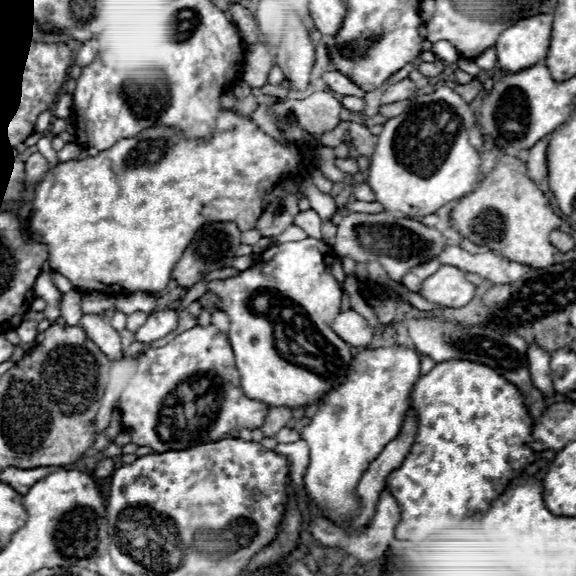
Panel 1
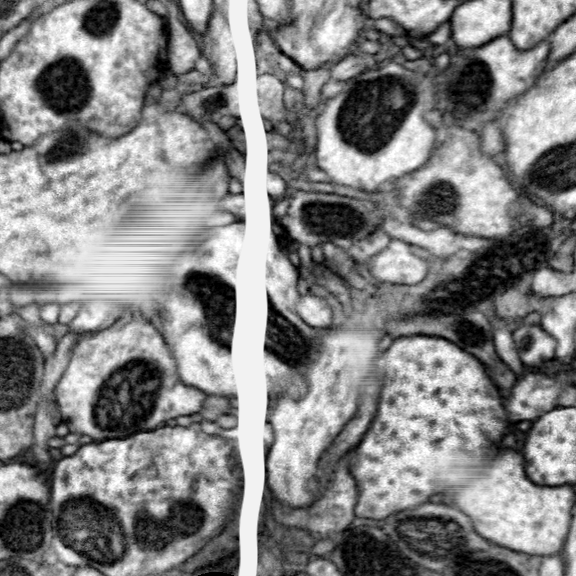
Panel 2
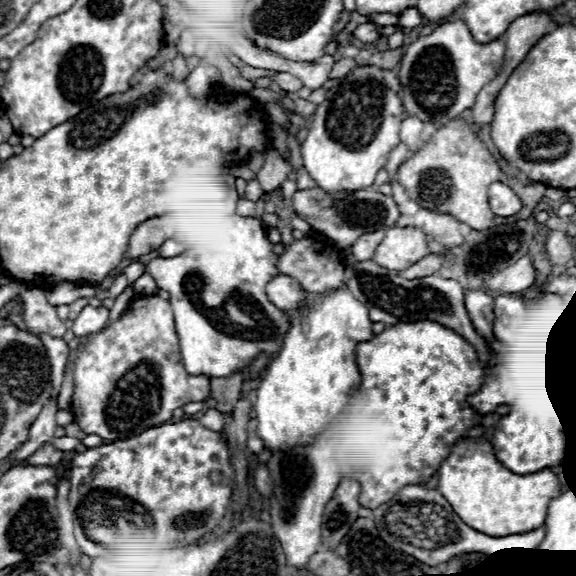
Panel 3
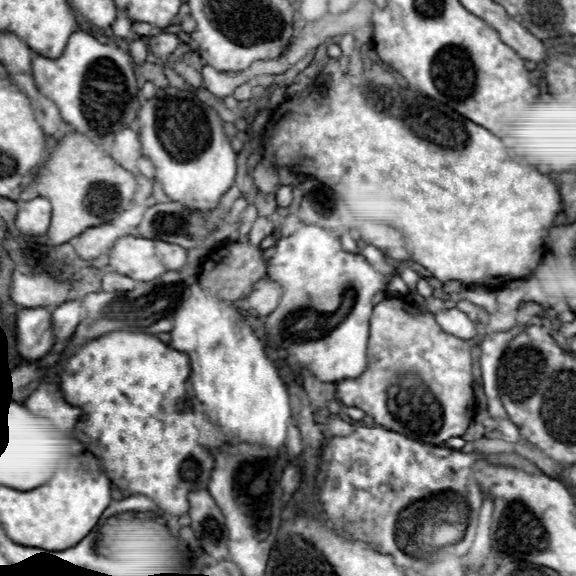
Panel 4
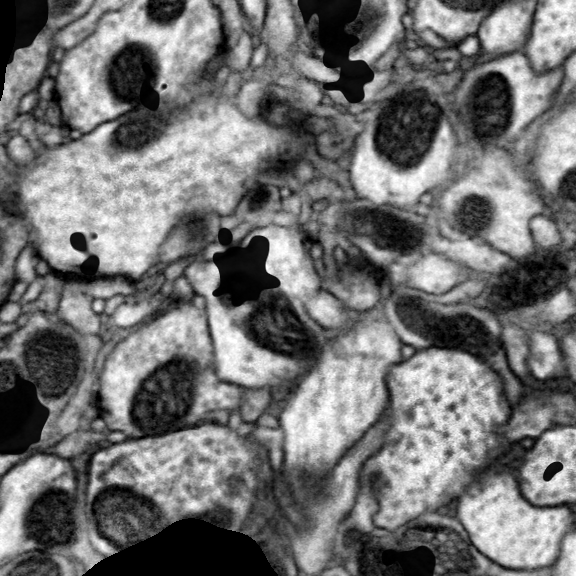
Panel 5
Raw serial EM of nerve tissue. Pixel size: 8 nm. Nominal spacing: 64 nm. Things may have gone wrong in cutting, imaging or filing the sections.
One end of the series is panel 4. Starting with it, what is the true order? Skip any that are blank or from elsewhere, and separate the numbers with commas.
4, 3, 5, 1, 2

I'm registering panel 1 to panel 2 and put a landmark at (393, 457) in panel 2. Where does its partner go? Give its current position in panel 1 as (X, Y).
(432, 480)

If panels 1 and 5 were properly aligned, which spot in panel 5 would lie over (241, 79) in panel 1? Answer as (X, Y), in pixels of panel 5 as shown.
(223, 64)

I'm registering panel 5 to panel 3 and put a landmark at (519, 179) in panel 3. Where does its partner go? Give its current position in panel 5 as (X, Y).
(564, 215)

